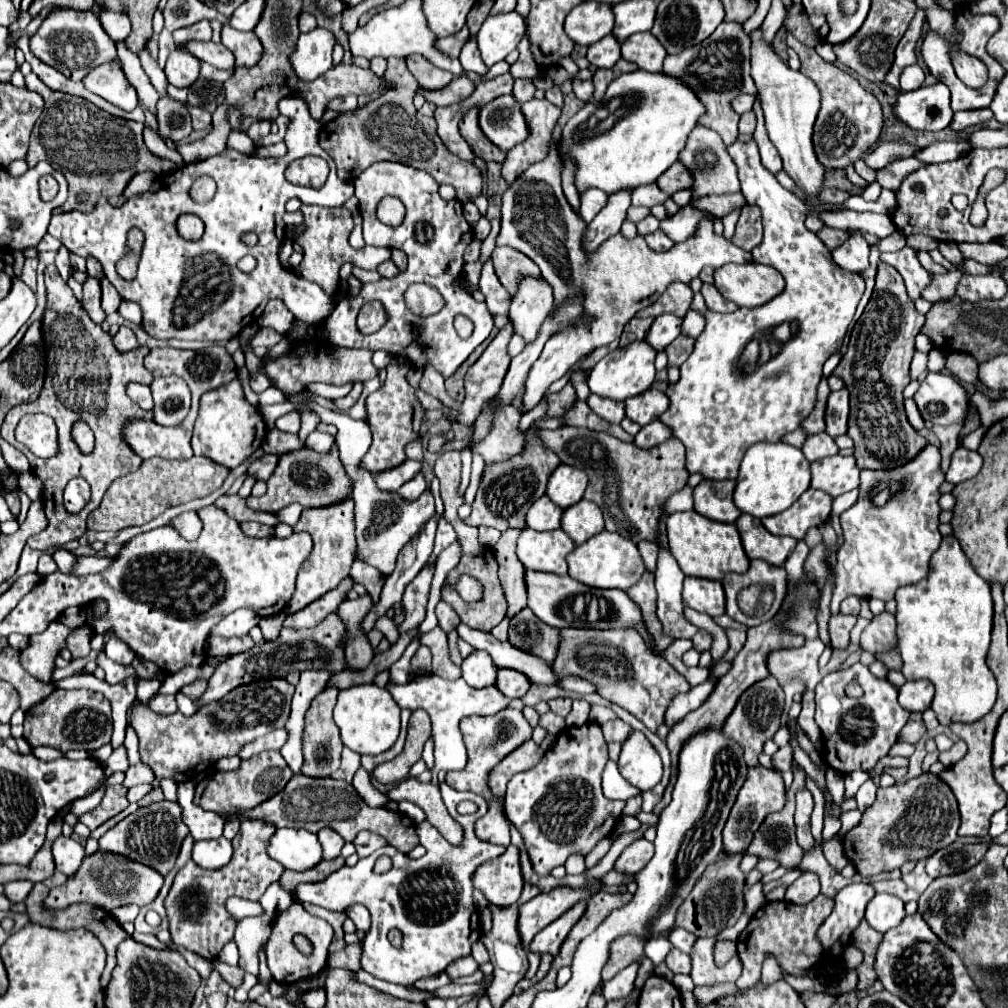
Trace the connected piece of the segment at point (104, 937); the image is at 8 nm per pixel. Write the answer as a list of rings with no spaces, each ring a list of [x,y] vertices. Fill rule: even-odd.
[[[39,882],[39,884],[33,886],[31,894],[27,896],[25,904],[27,904],[27,912],[29,912],[31,922],[35,922],[35,924],[43,924],[43,926],[49,926],[49,928],[59,928],[59,930],[87,928],[87,930],[95,932],[95,934],[99,936],[99,940],[103,942],[105,950],[107,950],[107,972],[103,972],[103,976],[101,976],[101,986],[105,988],[105,986],[109,984],[109,980],[111,980],[111,972],[113,972],[113,968],[115,968],[115,950],[117,950],[117,946],[119,946],[129,934],[115,922],[115,918],[113,918],[109,912],[105,912],[105,910],[101,910],[101,908],[93,908],[91,904],[73,904],[73,906],[67,906],[67,908],[63,908],[63,910],[51,910],[51,908],[45,908],[45,898],[47,898],[47,894],[49,894],[49,888],[47,888],[45,884]]]

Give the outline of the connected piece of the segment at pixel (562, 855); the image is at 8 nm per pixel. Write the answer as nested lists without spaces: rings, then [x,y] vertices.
[[[587,722],[583,726],[565,728],[533,770],[519,772],[509,780],[505,794],[505,814],[509,816],[509,822],[513,822],[519,834],[523,836],[535,874],[549,876],[549,872],[555,866],[563,866],[571,854],[583,854],[583,856],[589,854],[597,842],[601,842],[605,836],[609,836],[615,830],[615,824],[621,816],[625,802],[609,800],[601,790],[601,772],[607,762],[609,762],[609,754],[601,734],[601,726],[595,722]]]

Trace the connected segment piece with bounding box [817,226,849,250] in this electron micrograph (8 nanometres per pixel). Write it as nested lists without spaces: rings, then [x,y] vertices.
[[[821,228],[821,232],[817,232],[817,236],[823,240],[823,244],[829,248],[829,250],[835,250],[839,244],[843,244],[849,236],[849,232],[843,232],[843,230],[835,230],[835,228]]]

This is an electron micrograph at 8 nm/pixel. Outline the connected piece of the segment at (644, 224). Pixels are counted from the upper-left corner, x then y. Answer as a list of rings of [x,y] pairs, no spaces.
[[[649,214],[647,218],[643,218],[643,220],[637,224],[637,230],[639,230],[641,236],[645,236],[645,234],[657,230],[657,228],[659,228],[659,220],[657,220],[655,216],[651,216],[651,214]]]

